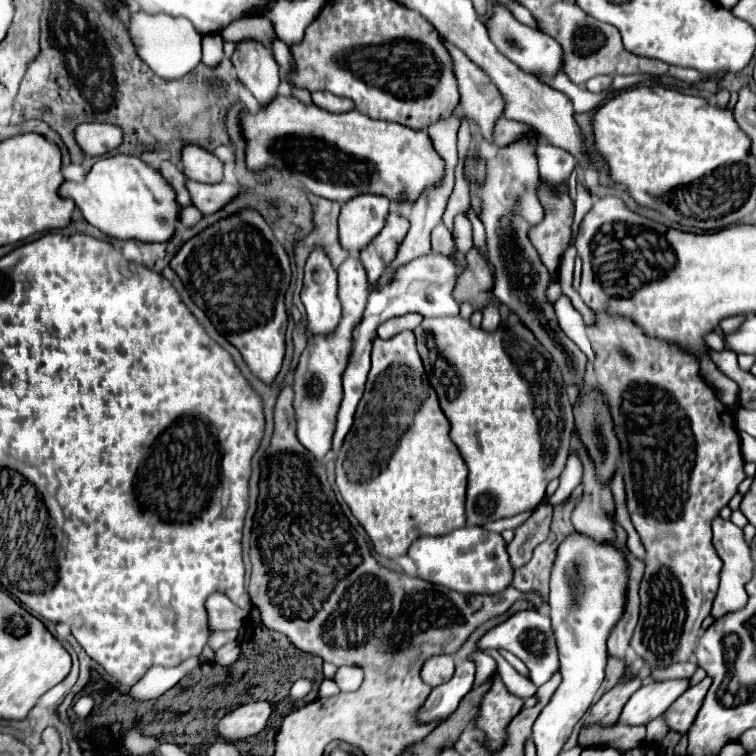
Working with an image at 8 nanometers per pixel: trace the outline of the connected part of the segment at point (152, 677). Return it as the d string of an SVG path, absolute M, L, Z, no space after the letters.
M188 658L178 668L150 668L150 672L146 672L146 676L128 690L128 694L136 700L154 700L176 686L194 666L198 666L198 658Z

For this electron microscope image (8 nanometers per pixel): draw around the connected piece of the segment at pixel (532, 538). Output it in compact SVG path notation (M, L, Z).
M542 506L542 508L538 508L538 512L534 512L534 516L530 516L530 520L526 520L526 524L522 524L522 528L514 530L516 536L506 546L510 564L514 570L524 566L532 558L534 548L548 538L550 520L552 520L552 508Z

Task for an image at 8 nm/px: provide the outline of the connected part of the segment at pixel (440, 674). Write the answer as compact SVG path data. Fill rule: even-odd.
M434 656L424 664L422 680L430 686L440 686L454 676L454 668L456 664L452 662L452 656Z

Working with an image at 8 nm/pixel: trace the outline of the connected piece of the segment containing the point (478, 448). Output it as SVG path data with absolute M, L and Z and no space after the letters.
M510 312L494 332L474 328L470 320L454 316L426 318L414 328L414 336L430 384L438 392L440 406L450 420L450 436L470 470L466 496L468 526L482 526L490 520L516 516L538 506L546 496L546 486L558 478L566 466L574 426L566 384L558 364L552 362L546 348L514 312Z

